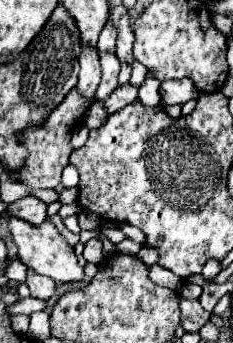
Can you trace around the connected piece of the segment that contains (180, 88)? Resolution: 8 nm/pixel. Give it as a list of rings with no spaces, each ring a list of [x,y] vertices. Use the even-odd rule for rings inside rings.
[[[188,78],[162,82],[160,94],[162,94],[164,106],[170,106],[170,104],[184,104],[184,102],[188,102],[190,98],[198,98],[198,96],[200,96],[200,92],[196,92],[196,86],[194,86],[192,80],[188,80]]]

